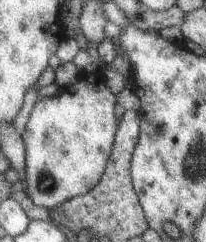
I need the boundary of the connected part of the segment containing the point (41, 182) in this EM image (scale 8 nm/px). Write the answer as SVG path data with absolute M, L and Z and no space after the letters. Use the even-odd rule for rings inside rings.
M99 72L91 76L83 74L71 90L61 90L55 98L37 100L21 132L27 152L27 194L35 206L47 210L63 206L77 196L85 196L103 182L121 124L115 104L117 96L109 90L107 80L103 80Z

